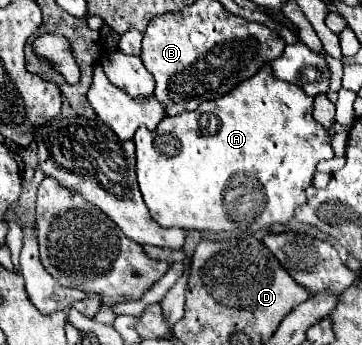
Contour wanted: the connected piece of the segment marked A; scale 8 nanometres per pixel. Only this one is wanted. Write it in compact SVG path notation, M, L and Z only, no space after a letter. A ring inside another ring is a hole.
M263 66L255 76L251 76L251 80L241 82L237 88L233 88L227 96L203 102L197 110L193 112L181 112L177 116L167 116L167 120L161 120L161 124L149 132L145 128L139 128L135 132L135 146L137 146L137 180L139 180L139 188L143 194L143 200L149 208L151 218L165 226L177 226L177 228L187 228L187 230L205 230L205 232L233 232L233 230L241 230L241 232L257 232L263 228L269 228L273 224L287 224L293 218L293 212L297 206L307 202L305 196L305 188L311 184L311 178L315 174L315 166L319 160L329 160L335 156L333 146L331 146L332 136L325 132L325 128L313 120L311 116L311 106L313 106L313 98L307 96L299 86L295 84L287 84L283 80L277 80L271 74L271 66Z

